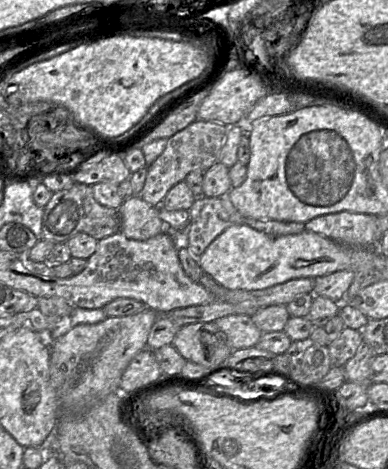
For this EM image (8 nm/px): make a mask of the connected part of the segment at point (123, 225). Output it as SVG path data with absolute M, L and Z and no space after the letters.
M131 196L118 208L120 232L127 238L144 241L165 230L158 207L151 206L140 196Z

